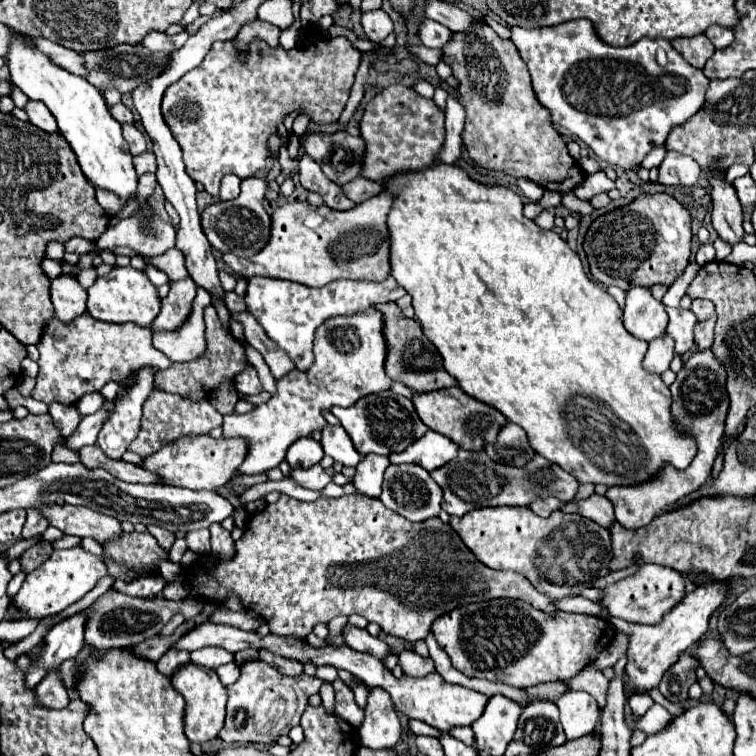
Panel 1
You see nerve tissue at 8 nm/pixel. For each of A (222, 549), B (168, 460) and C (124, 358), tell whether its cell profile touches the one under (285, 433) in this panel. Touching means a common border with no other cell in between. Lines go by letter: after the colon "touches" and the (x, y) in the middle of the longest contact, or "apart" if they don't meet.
A: apart
B: touches (245, 448)
C: apart

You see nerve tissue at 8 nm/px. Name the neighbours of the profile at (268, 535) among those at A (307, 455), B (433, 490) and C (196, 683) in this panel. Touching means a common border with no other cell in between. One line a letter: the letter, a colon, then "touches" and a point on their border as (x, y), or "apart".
A: apart
B: touches (414, 521)
C: apart

